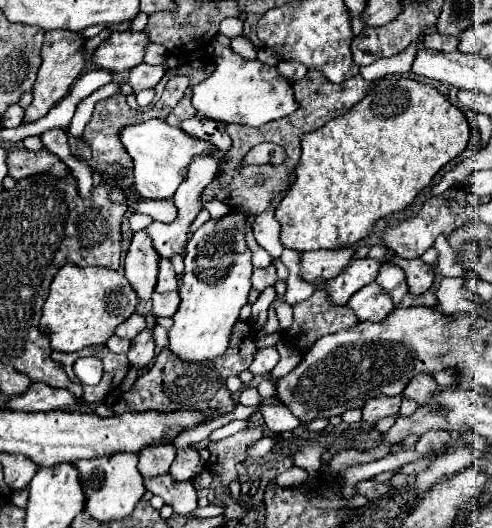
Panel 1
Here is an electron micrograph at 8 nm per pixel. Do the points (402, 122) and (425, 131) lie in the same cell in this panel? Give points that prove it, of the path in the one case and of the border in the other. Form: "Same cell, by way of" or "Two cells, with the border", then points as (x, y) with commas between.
Same cell, by way of (414, 129)

